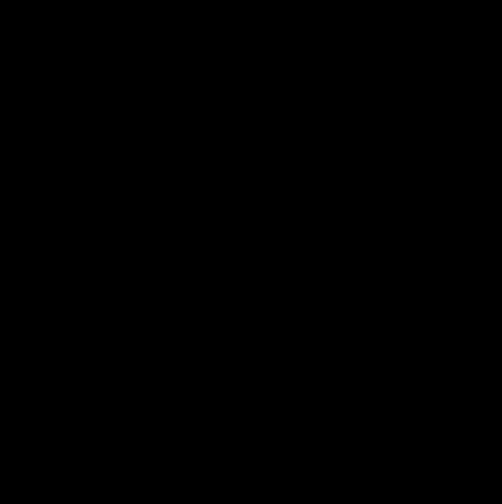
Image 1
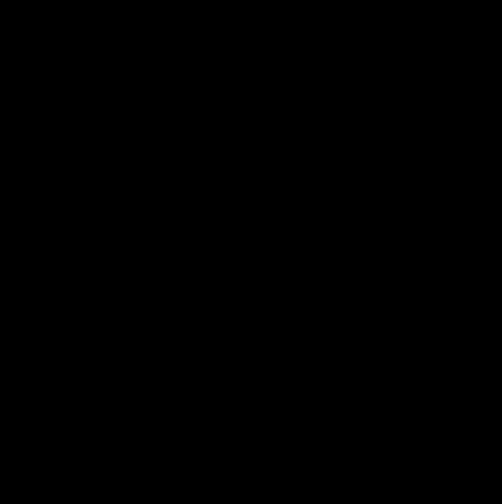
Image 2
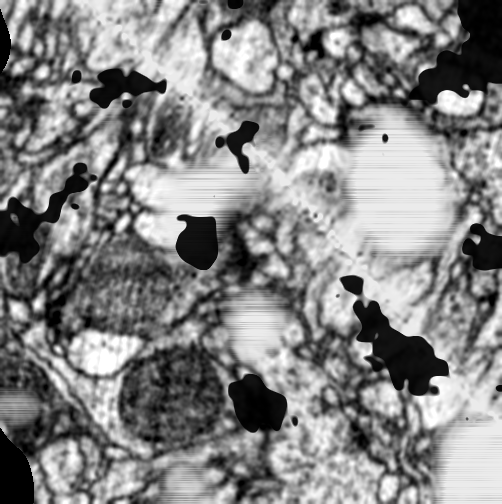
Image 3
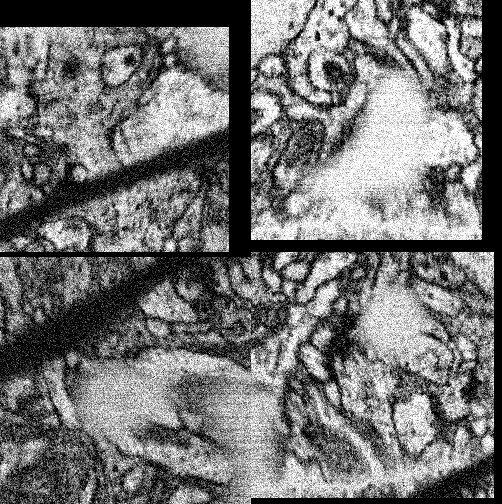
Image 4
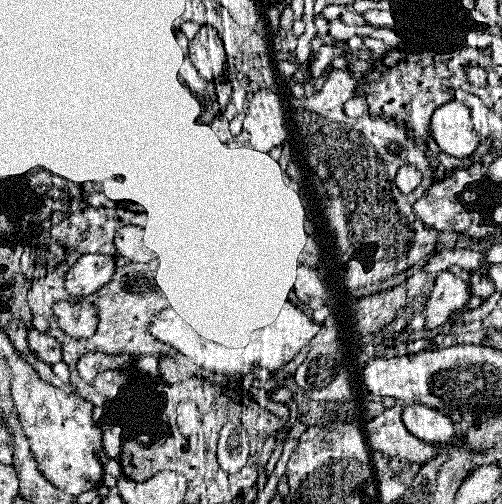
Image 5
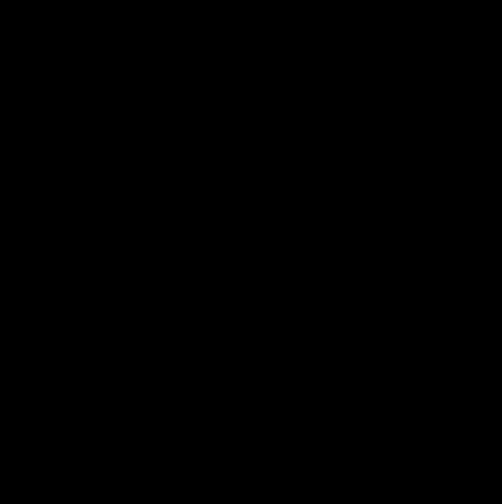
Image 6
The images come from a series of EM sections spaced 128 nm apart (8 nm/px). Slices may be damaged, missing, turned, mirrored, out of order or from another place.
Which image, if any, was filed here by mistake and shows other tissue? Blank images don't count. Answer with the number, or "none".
none

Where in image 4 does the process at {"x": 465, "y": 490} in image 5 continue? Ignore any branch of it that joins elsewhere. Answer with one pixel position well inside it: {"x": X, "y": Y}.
{"x": 185, "y": 496}

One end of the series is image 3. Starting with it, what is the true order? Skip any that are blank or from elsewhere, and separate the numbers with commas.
3, 5, 4

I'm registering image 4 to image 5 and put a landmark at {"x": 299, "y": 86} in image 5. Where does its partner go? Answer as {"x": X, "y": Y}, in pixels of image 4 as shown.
{"x": 273, "y": 356}

